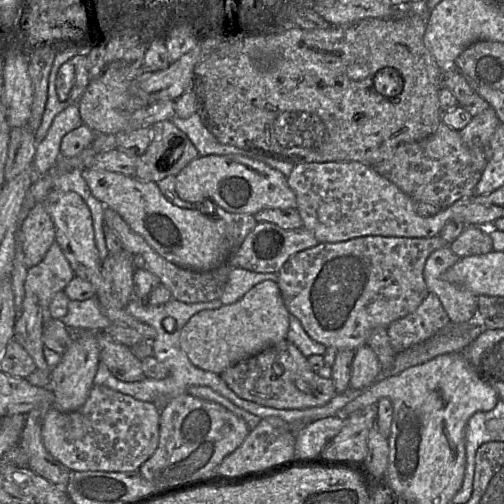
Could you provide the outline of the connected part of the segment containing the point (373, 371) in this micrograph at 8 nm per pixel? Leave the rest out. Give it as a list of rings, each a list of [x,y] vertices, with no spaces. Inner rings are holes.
[[[365,344],[355,350],[349,386],[353,390],[363,390],[376,382],[382,366],[373,349]]]

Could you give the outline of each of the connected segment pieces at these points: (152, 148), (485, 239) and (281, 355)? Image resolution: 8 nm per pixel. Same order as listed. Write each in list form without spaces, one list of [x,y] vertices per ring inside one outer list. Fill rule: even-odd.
[[[171,119],[156,122],[147,150],[138,158],[134,177],[142,181],[158,182],[167,176],[176,176],[186,165],[199,156],[190,138]]]
[[[466,226],[461,235],[449,247],[454,254],[464,258],[493,251],[493,241],[488,228]]]
[[[287,339],[227,368],[220,377],[239,397],[277,409],[321,407],[337,394],[332,378],[319,376],[301,351]],[[299,379],[311,387],[310,391],[305,392],[297,387],[296,381]]]

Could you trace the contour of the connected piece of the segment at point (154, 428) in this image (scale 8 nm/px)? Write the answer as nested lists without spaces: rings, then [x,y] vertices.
[[[103,385],[93,386],[85,404],[74,412],[52,408],[42,425],[42,441],[49,454],[71,471],[137,471],[156,451],[160,434],[160,410],[153,403],[134,399]]]

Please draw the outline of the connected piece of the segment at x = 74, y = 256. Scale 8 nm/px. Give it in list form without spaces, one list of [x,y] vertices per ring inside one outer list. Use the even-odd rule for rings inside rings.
[[[52,189],[43,200],[43,203],[44,203],[45,210],[50,215],[54,223],[55,233],[56,233],[55,241],[61,247],[65,257],[67,258],[67,260],[70,263],[71,268],[73,269],[75,276],[85,281],[90,282],[94,286],[95,296],[98,298],[104,314],[109,318],[112,324],[124,325],[129,328],[132,328],[136,330],[137,332],[139,332],[144,337],[145,340],[151,341],[151,344],[152,344],[152,340],[156,336],[155,330],[151,326],[141,323],[137,321],[136,319],[134,319],[132,316],[130,316],[126,312],[126,308],[116,307],[117,300],[113,295],[112,284],[110,281],[108,281],[105,278],[103,274],[102,260],[99,257],[99,252],[95,243],[95,232],[93,228],[93,220],[92,220],[91,211],[89,207],[87,206],[87,204],[82,199],[82,197],[74,191],[65,192],[65,191]]]

